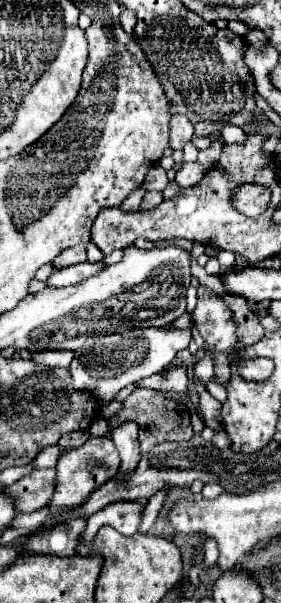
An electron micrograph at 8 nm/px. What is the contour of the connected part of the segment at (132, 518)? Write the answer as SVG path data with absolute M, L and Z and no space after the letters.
M138 501L110 503L88 519L88 525L86 525L82 537L86 543L90 543L102 525L110 525L118 533L124 533L124 535L134 535L138 531L142 515L144 515L144 505L140 505Z

